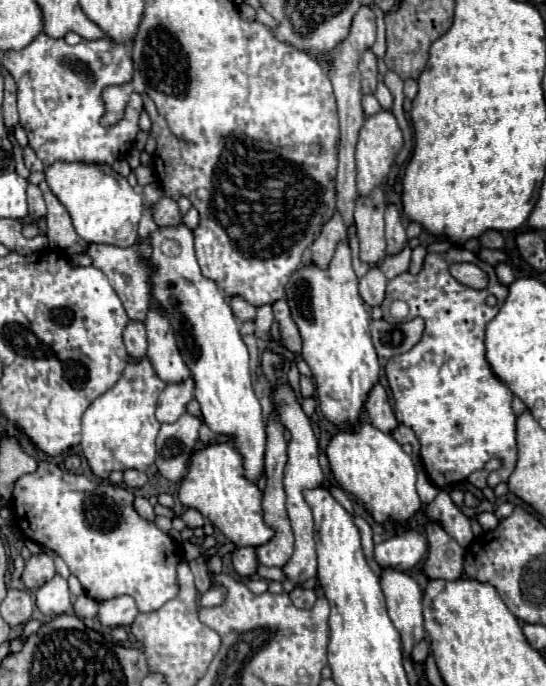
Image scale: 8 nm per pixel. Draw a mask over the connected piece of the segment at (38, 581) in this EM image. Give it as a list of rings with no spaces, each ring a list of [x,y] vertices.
[[[34,554],[30,560],[26,560],[24,572],[22,572],[22,582],[26,588],[36,590],[42,584],[46,584],[54,576],[54,562],[46,554]]]

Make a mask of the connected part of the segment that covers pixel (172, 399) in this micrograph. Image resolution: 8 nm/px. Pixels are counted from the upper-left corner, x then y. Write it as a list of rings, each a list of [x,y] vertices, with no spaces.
[[[186,380],[184,384],[168,384],[164,392],[160,394],[158,408],[156,408],[156,418],[164,422],[176,422],[184,412],[186,404],[194,398],[194,382]]]

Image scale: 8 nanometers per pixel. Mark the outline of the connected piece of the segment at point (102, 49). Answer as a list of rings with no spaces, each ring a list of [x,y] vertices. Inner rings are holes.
[[[38,34],[26,48],[22,50],[8,50],[2,58],[2,66],[12,74],[12,78],[18,84],[18,114],[20,124],[26,130],[28,144],[34,148],[36,156],[46,164],[54,164],[58,160],[62,162],[82,162],[82,164],[114,164],[116,160],[126,158],[128,150],[132,148],[136,134],[138,134],[138,118],[142,108],[140,94],[132,94],[124,118],[112,128],[104,128],[100,124],[100,114],[104,112],[104,106],[100,102],[100,92],[106,86],[118,86],[132,80],[132,58],[122,44],[114,44],[108,38],[100,40],[82,40],[76,46],[70,46],[64,42],[64,38],[50,38],[44,34]]]

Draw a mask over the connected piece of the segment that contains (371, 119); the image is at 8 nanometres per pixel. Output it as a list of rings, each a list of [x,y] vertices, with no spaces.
[[[380,110],[378,114],[372,114],[364,120],[364,126],[360,128],[360,138],[356,144],[356,170],[358,170],[358,192],[360,196],[366,196],[372,188],[380,186],[380,182],[390,172],[396,154],[404,146],[402,130],[396,122],[396,116],[392,110]]]

